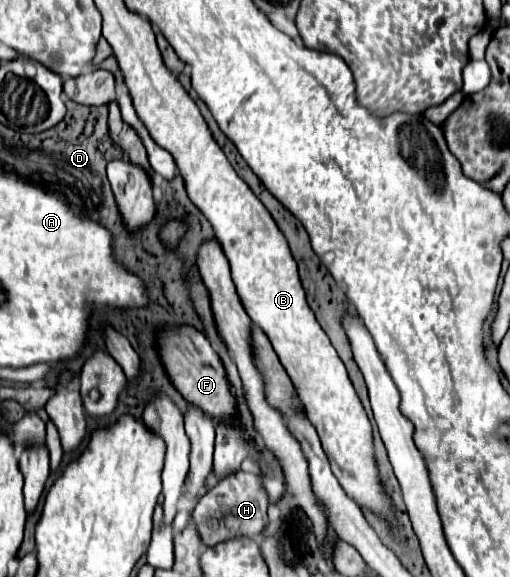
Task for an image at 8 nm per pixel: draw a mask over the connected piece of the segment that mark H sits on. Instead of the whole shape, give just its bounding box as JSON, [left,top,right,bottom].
[193,470,269,546]

